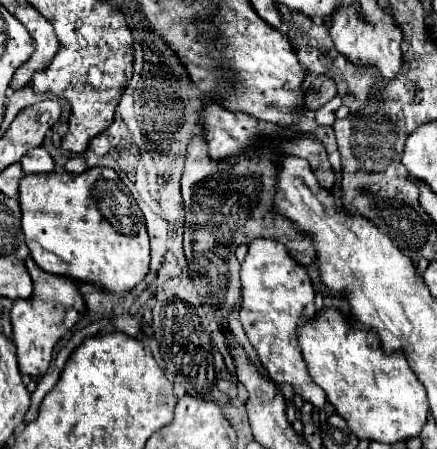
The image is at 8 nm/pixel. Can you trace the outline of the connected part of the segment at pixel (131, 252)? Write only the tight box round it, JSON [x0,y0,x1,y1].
[18,167,150,293]

